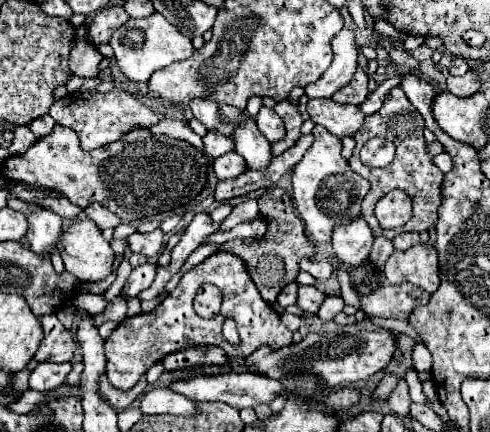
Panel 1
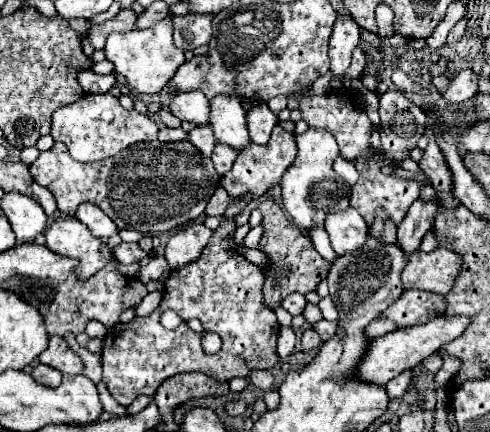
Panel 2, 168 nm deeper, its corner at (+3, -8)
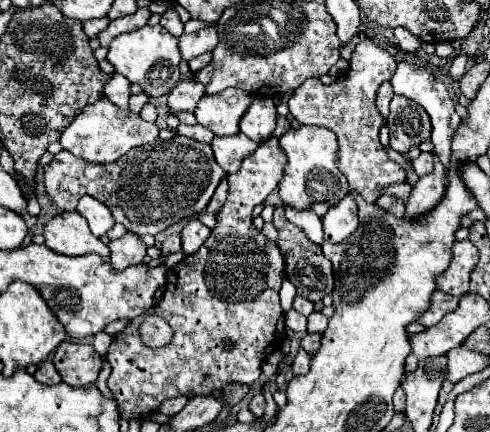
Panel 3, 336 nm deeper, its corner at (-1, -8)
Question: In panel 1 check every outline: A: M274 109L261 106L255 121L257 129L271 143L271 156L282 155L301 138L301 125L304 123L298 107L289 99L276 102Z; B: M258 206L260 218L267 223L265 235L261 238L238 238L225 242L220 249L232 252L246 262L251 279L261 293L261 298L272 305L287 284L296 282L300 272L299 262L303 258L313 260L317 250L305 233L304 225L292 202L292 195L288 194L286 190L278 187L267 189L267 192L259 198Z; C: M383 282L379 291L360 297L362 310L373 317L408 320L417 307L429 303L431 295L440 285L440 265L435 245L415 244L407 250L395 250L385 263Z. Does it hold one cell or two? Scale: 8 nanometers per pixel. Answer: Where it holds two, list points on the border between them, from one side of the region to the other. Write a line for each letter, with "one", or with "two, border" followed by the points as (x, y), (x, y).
A: two, border (274, 109), (275, 114), (282, 121), (283, 136), (271, 143)
B: one
C: two, border (384, 283), (397, 284), (409, 282), (424, 288), (431, 294)

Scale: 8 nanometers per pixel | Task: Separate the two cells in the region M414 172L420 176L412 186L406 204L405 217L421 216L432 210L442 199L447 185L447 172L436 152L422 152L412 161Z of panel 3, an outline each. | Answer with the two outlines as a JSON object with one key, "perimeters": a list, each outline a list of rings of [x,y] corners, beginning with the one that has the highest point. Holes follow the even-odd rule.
{"perimeters":[[[[422,152],[416,160],[412,161],[414,172],[422,177],[423,174],[430,173],[433,170],[433,153]]],[[[433,152],[433,170],[418,178],[412,186],[406,204],[405,217],[421,216],[432,210],[433,206],[442,199],[447,185],[446,167],[441,162],[436,152]]]]}

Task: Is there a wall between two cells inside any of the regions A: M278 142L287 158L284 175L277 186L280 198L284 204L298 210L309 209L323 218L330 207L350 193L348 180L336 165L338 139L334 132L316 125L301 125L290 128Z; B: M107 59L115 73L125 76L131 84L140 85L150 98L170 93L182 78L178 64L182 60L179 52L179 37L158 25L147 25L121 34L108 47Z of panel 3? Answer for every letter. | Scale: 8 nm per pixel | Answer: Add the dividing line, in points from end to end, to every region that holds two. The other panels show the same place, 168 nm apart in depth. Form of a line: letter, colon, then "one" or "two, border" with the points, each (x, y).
A: one
B: one

